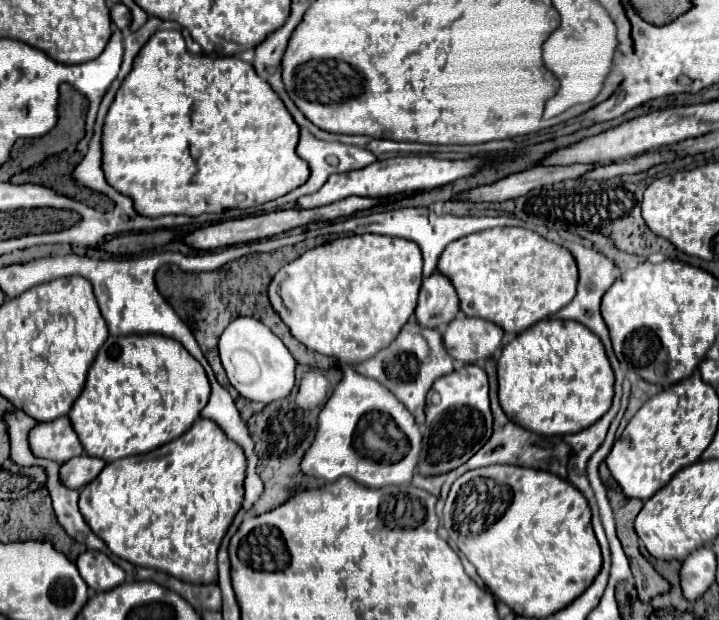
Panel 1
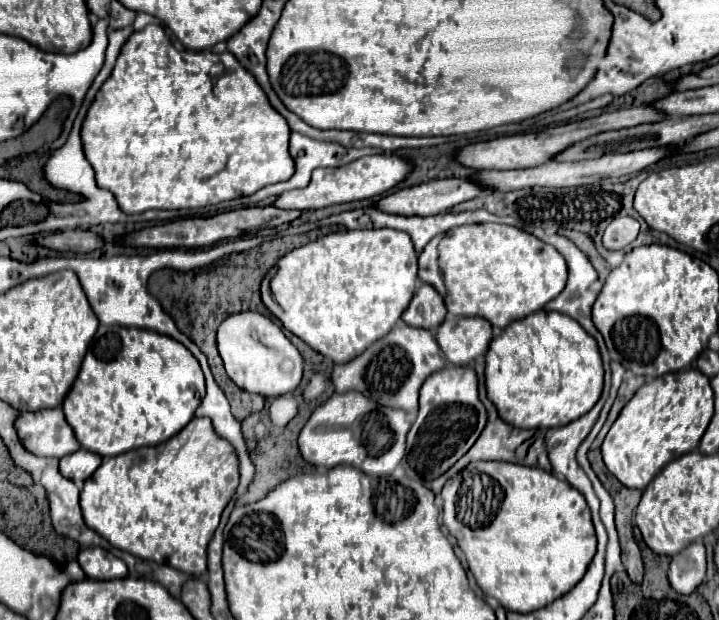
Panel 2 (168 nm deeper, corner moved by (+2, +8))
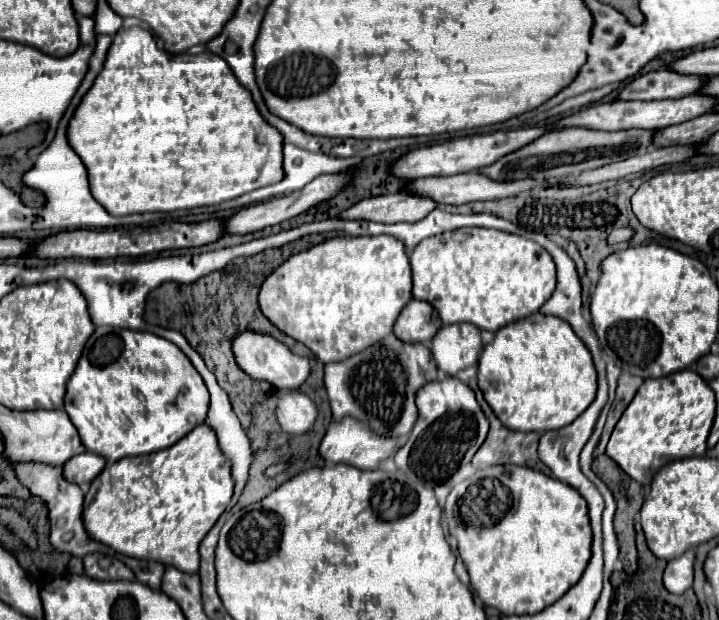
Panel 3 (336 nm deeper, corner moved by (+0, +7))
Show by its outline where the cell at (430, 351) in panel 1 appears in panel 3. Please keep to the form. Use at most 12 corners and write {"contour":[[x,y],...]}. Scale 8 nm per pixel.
{"contour":[[394,333],[324,367],[334,419],[400,439],[434,381],[424,343]]}

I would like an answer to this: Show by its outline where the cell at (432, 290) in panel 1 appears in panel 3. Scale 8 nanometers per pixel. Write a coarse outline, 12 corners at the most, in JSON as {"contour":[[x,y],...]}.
{"contour":[[410,299],[394,323],[402,341],[430,343],[440,315]]}

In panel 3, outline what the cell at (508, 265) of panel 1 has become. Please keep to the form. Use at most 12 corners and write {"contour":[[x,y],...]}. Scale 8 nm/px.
{"contour":[[464,227],[412,251],[414,297],[498,331],[556,289],[542,245]]}

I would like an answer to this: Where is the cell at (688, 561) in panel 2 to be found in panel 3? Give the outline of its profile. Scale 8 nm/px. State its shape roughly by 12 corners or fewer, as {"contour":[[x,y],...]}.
{"contour":[[696,553],[668,561],[664,587],[682,595],[694,581]]}

